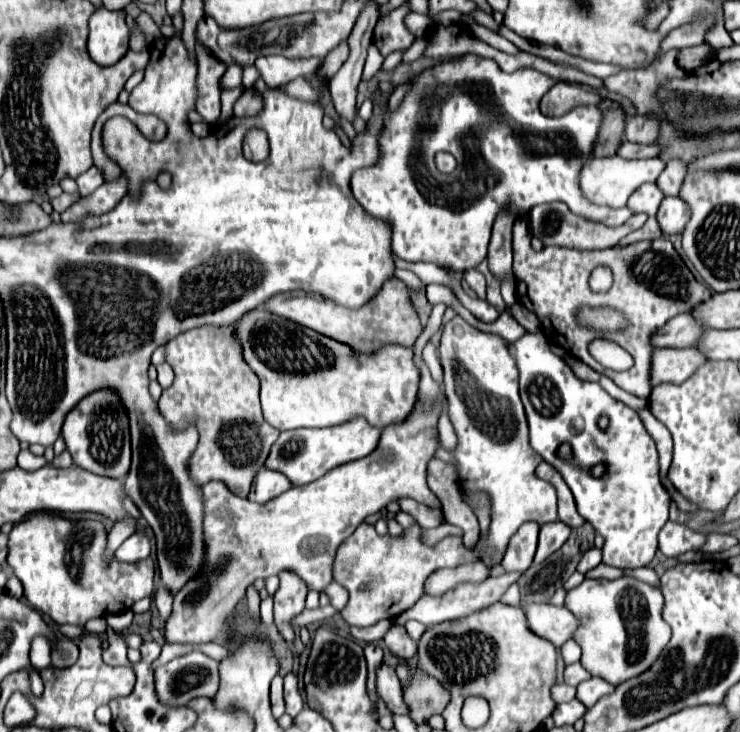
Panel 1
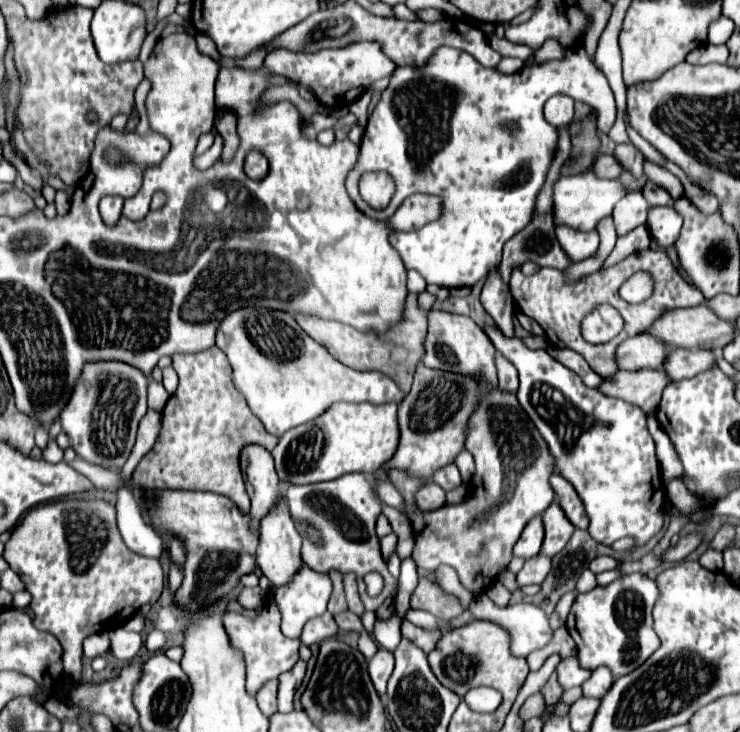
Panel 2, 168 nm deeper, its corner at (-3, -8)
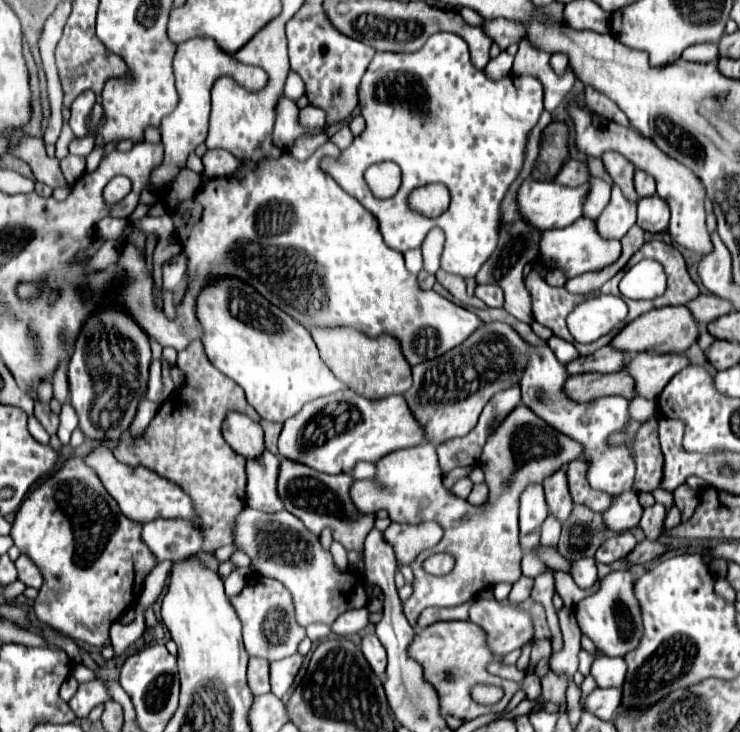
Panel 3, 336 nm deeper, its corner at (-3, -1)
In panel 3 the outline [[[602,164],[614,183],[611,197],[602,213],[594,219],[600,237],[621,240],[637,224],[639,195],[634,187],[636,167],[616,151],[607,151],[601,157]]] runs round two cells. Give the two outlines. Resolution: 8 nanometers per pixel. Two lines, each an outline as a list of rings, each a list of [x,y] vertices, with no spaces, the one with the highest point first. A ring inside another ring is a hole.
[[[607,151],[602,155],[601,159],[614,185],[620,187],[622,194],[629,199],[629,202],[637,203],[639,195],[634,187],[633,178],[636,167],[634,167],[633,163],[630,163],[626,157],[616,151]]]
[[[617,185],[611,186],[611,197],[602,213],[594,219],[600,237],[621,240],[637,224],[636,203],[629,202]]]

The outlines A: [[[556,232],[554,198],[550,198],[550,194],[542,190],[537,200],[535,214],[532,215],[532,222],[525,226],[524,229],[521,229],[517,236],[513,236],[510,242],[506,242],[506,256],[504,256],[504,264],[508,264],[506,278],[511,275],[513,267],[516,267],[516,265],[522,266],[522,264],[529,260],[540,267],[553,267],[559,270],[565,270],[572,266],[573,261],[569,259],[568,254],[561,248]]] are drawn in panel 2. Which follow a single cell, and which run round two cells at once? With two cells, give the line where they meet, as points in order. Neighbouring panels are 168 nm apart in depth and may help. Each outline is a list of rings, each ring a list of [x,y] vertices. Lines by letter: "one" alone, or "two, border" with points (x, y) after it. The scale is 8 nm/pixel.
A: one

